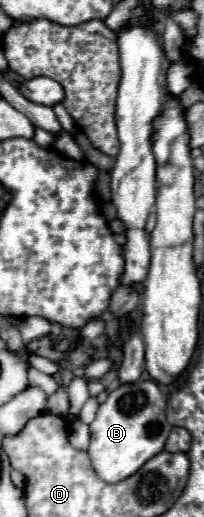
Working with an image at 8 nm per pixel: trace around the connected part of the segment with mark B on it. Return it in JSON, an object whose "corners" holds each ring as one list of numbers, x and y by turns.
{"corners":[[152,380,122,384,108,394,108,400,100,404,96,418,90,424,92,440,88,448,92,466,104,482,116,484,132,476,146,460,164,450,166,438,172,430,172,426,166,420,164,408,166,398,160,392,158,384]]}

